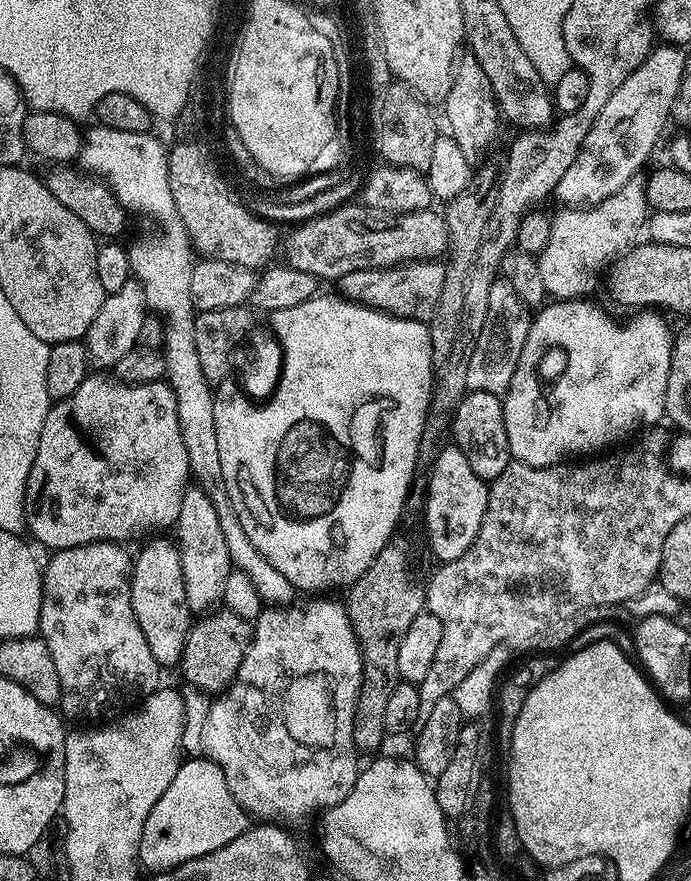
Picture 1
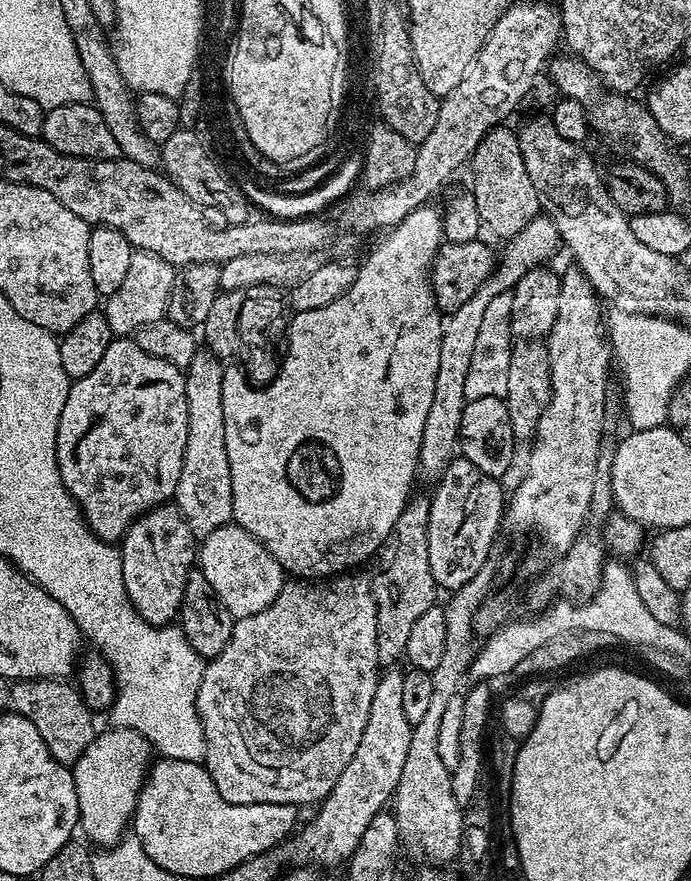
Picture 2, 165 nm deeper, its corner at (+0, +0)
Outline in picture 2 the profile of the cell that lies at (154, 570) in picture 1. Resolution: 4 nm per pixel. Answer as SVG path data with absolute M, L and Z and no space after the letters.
M175 503L158 504L144 516L138 517L136 523L128 528L119 549L122 558L122 582L126 586L126 594L134 610L138 610L138 614L146 618L146 622L161 626L171 625L180 615L182 594L186 594L188 574L193 571L198 560L198 540L192 535L186 518Z

